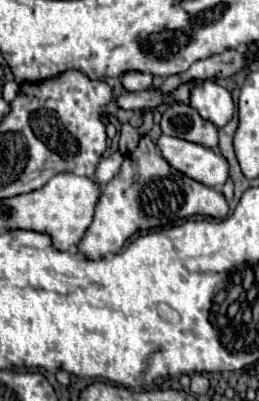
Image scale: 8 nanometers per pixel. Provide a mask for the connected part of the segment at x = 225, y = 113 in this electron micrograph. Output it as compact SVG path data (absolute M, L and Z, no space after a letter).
M203 81L191 89L189 105L199 111L199 115L211 121L215 127L223 127L231 121L235 113L235 105L231 93L217 85L215 81Z

